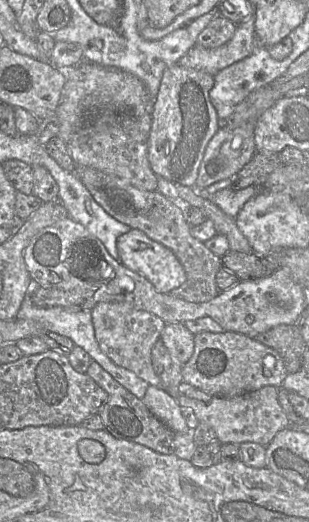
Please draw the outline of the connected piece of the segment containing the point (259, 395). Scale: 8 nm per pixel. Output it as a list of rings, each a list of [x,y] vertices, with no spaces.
[[[264,386],[231,398],[212,396],[208,402],[181,394],[175,399],[180,407],[191,408],[200,423],[212,427],[221,444],[253,442],[266,447],[279,431],[289,428],[290,421],[279,403],[278,388],[274,386]]]

